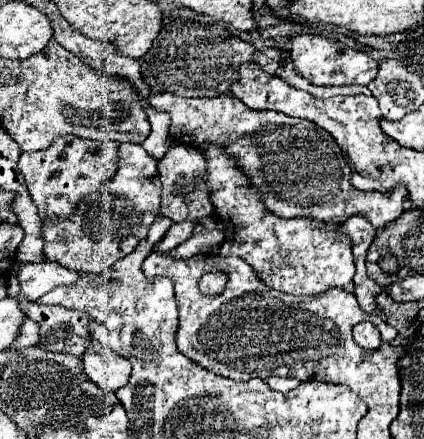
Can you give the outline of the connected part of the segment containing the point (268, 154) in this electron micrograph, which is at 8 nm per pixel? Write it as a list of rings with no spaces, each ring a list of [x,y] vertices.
[[[174,93],[150,95],[152,107],[168,111],[172,117],[172,141],[196,143],[224,143],[232,155],[240,159],[240,167],[252,185],[264,197],[264,205],[274,215],[290,219],[294,215],[310,215],[320,221],[346,221],[348,217],[366,217],[376,229],[404,213],[404,199],[408,195],[402,183],[390,191],[358,191],[350,185],[350,167],[344,153],[328,131],[306,121],[294,119],[278,111],[256,111],[246,107],[234,95],[216,97],[180,97]]]

